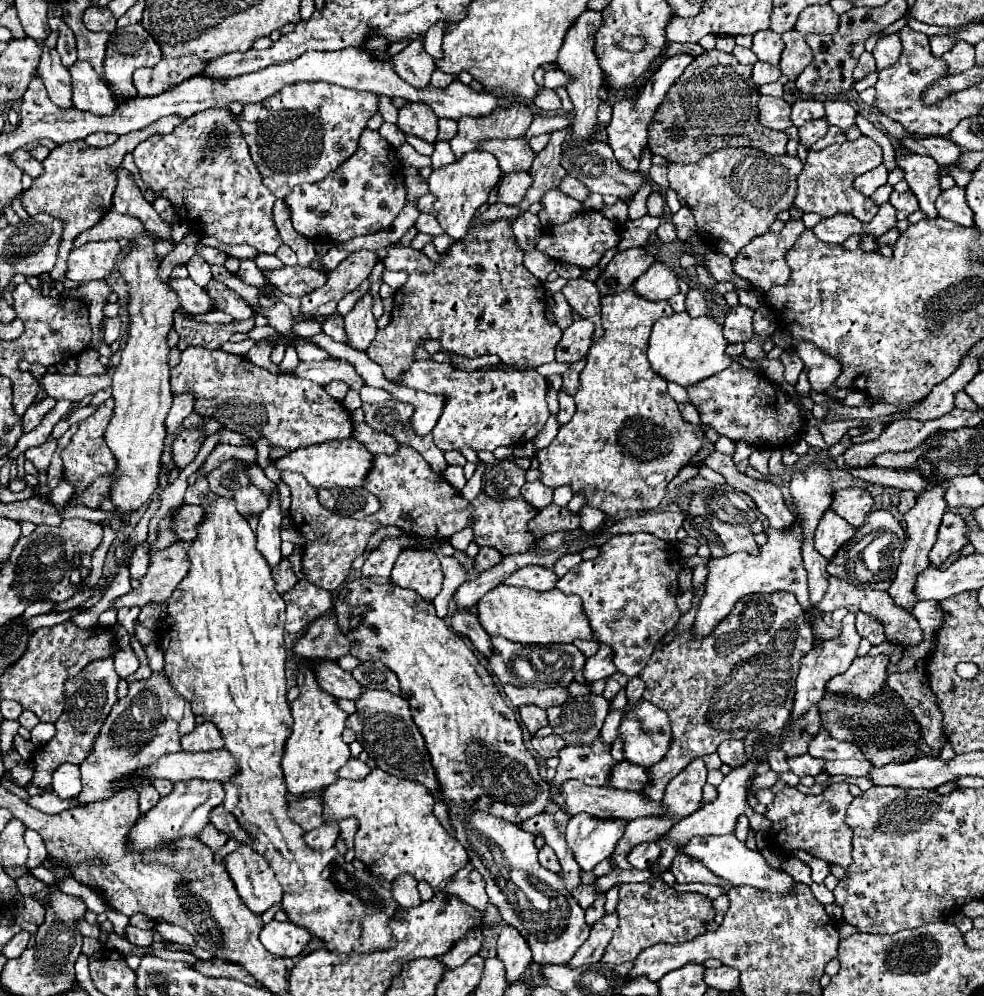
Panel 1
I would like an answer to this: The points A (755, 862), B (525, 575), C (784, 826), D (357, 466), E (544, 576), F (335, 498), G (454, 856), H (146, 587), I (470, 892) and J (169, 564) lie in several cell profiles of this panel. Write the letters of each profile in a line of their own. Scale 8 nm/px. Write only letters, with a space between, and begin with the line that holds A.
A
B E
C
D
F
G
H J
I

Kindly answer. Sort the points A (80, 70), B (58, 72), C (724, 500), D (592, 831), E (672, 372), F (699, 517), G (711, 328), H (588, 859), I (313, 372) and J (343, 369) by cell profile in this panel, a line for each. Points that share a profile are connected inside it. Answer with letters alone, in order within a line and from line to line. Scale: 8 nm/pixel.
A
B
C F
D H
E G
I J

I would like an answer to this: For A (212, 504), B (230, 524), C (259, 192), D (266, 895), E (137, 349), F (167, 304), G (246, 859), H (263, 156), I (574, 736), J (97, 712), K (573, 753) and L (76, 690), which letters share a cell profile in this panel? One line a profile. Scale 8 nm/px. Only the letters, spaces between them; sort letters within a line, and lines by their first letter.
A B
C
D G
E F
H
I
J L
K

